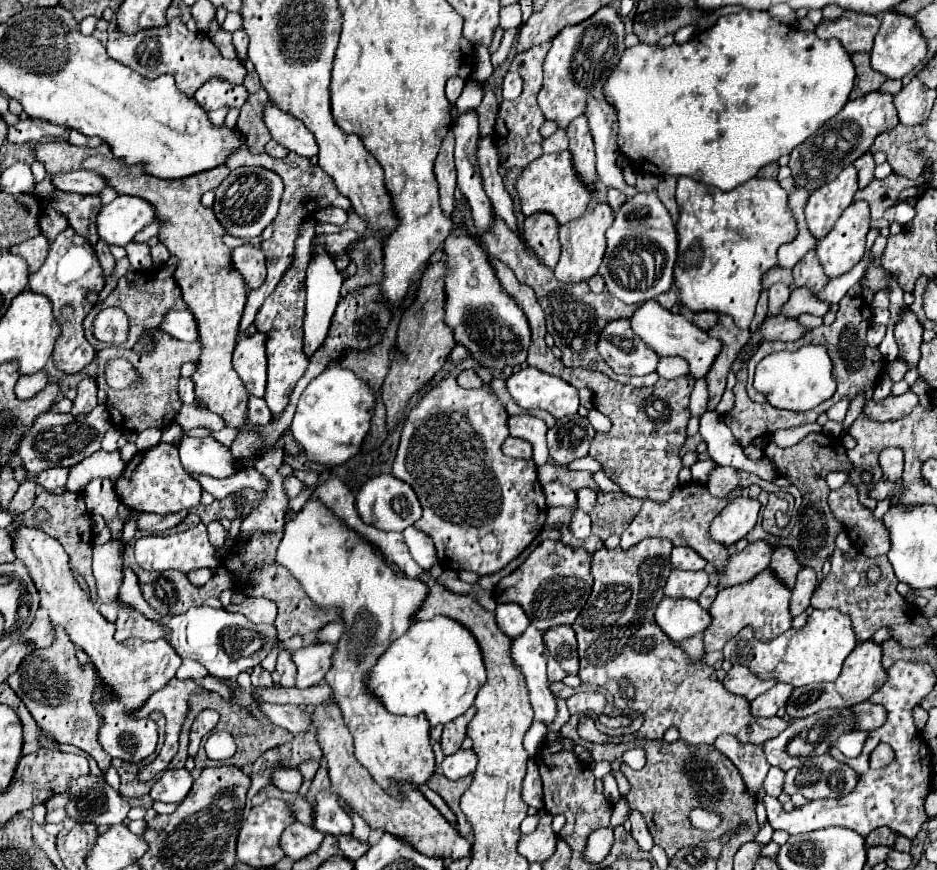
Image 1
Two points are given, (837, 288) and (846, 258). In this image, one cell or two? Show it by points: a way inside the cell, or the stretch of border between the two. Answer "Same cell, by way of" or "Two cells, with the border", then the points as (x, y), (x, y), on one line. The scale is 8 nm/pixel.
Two cells, with the border (830, 279), (837, 278), (837, 276), (842, 276), (843, 274), (849, 272), (849, 270), (852, 270), (867, 254)

